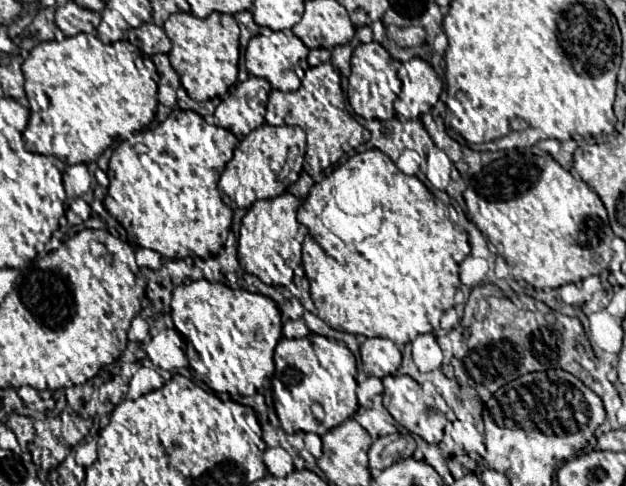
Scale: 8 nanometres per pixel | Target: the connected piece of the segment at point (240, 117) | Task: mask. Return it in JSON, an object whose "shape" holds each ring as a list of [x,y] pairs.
{"shape":[[[250,75],[248,81],[238,83],[230,95],[214,111],[214,123],[232,131],[238,139],[246,137],[252,129],[264,123],[266,101],[272,87],[266,79]]]}

